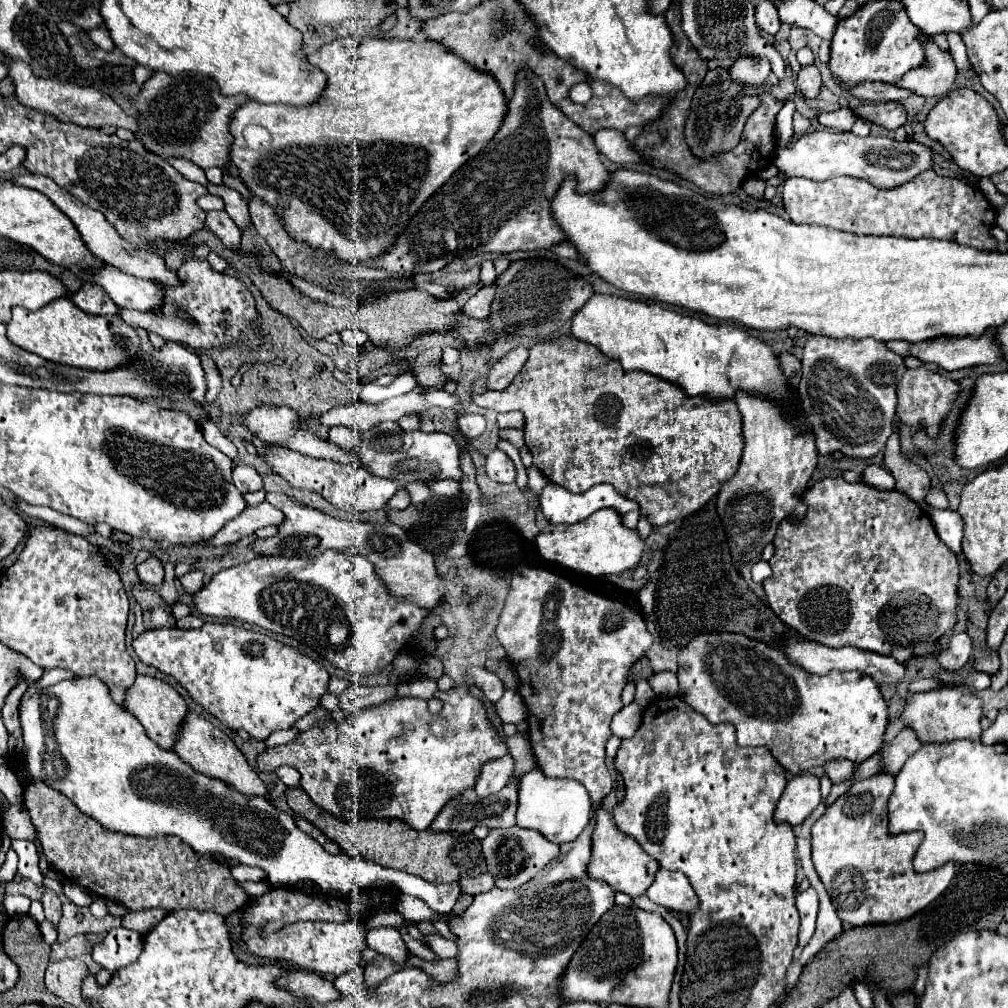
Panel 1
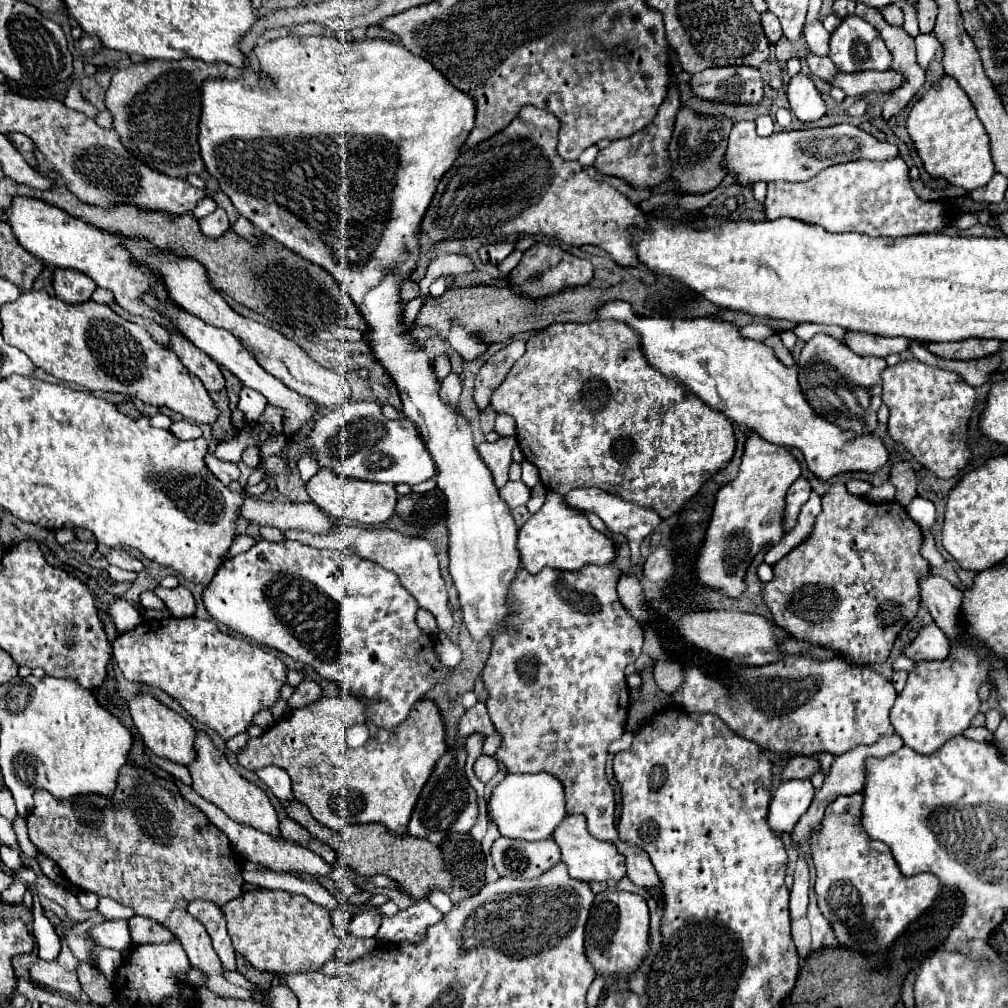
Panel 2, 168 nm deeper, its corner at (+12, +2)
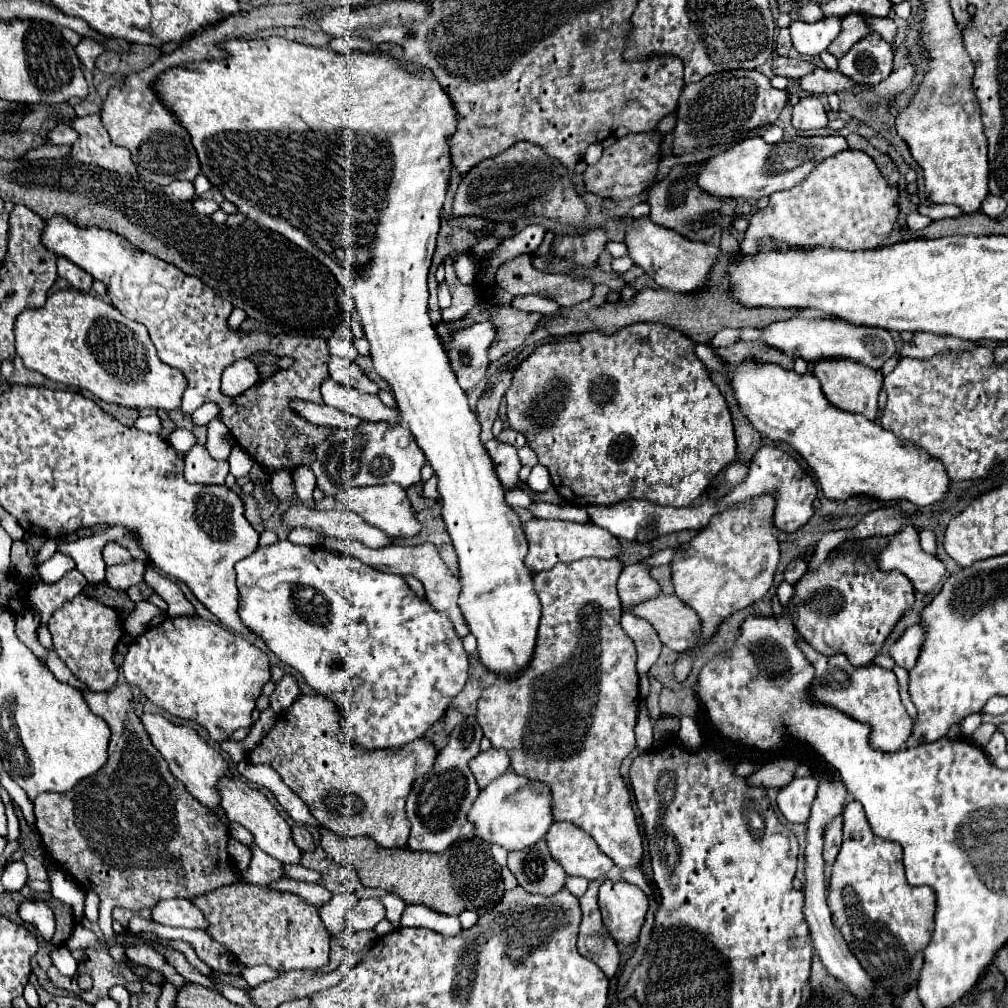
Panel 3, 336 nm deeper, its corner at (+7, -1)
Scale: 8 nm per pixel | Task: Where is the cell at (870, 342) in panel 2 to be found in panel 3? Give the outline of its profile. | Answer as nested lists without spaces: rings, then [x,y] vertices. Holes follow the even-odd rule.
[[[812,317],[812,319],[788,319],[772,323],[764,329],[762,341],[782,349],[790,357],[802,357],[804,361],[818,361],[824,357],[852,357],[874,369],[880,369],[888,357],[896,353],[896,343],[886,329],[876,327],[856,327],[840,319]]]

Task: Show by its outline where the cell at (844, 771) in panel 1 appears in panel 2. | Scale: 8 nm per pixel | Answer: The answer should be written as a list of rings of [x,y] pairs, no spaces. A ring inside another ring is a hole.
[[[795,756],[791,758],[783,770],[781,770],[781,780],[793,780],[793,778],[809,778],[815,770],[819,770],[819,762],[809,756]]]

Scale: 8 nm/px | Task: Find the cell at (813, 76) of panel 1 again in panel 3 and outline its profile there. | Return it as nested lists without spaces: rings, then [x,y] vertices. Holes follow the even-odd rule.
[[[806,95],[794,105],[792,125],[796,129],[820,129],[828,125],[826,109],[816,95]]]

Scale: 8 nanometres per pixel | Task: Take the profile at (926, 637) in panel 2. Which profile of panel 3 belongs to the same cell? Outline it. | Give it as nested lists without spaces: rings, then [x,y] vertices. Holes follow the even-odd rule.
[[[914,625],[914,627],[906,629],[906,633],[900,637],[900,641],[890,649],[890,655],[896,661],[896,665],[910,671],[916,665],[922,647],[924,647],[924,627]]]

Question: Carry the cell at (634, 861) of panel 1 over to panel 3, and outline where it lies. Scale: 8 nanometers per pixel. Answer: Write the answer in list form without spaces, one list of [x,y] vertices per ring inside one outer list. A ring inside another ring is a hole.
[[[556,821],[546,833],[546,843],[552,857],[560,861],[568,875],[600,879],[614,867],[612,859],[598,849],[596,841],[572,823]]]

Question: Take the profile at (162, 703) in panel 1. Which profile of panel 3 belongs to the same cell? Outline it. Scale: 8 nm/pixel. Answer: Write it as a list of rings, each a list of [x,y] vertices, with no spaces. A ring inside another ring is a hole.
[[[144,713],[140,719],[142,719],[142,725],[144,725],[146,733],[150,735],[152,745],[168,761],[168,767],[170,767],[172,775],[178,781],[182,781],[184,787],[188,789],[188,793],[194,795],[200,803],[204,803],[206,807],[218,807],[220,799],[218,799],[218,793],[216,793],[216,783],[222,775],[230,773],[228,763],[222,759],[222,755],[212,745],[208,745],[192,727],[174,725],[172,721],[168,721],[160,713]]]

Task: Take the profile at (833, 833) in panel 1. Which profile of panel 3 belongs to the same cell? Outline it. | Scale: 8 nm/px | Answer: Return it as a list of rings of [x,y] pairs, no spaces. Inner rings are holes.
[[[858,801],[846,803],[842,817],[844,841],[832,867],[826,899],[832,911],[832,923],[844,935],[848,947],[874,983],[882,991],[902,997],[908,987],[918,981],[922,955],[932,935],[936,895],[926,885],[908,885],[902,865],[902,847],[872,833]]]

